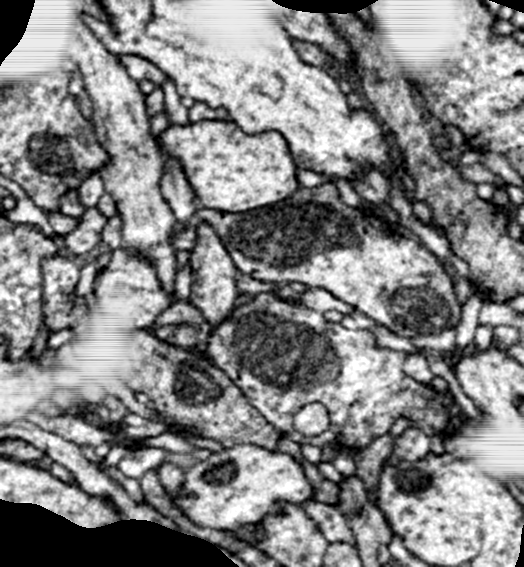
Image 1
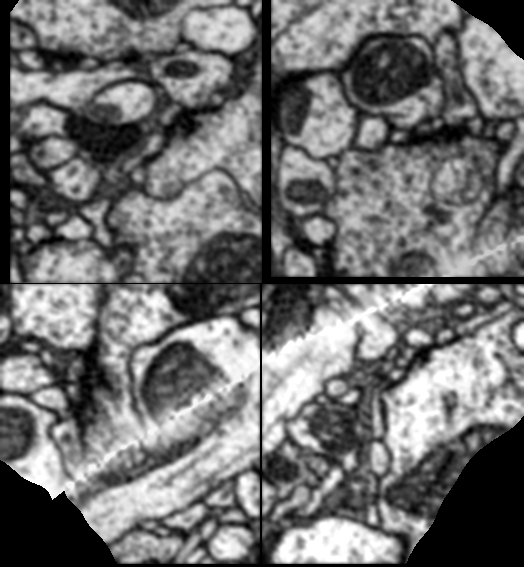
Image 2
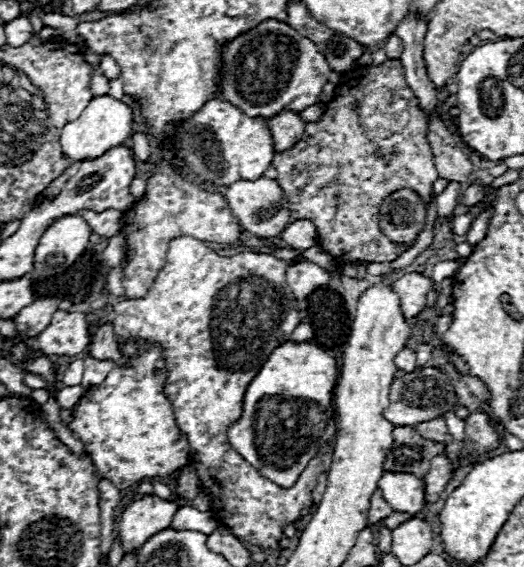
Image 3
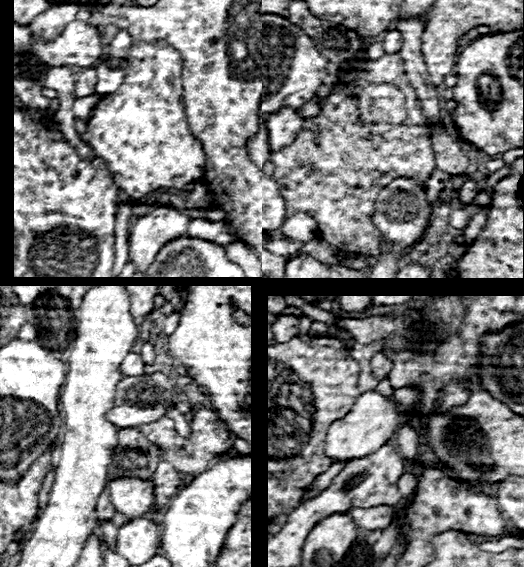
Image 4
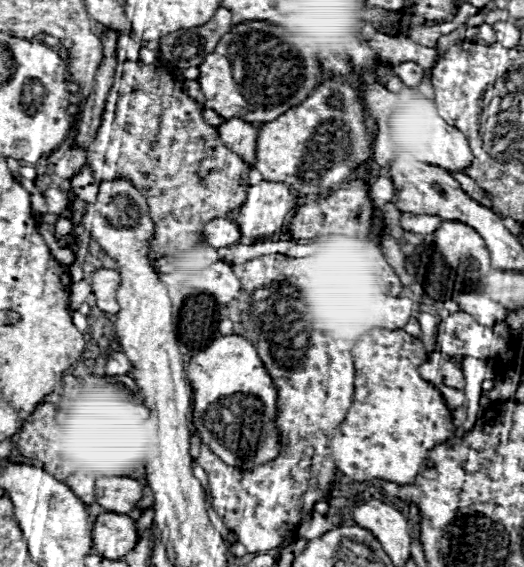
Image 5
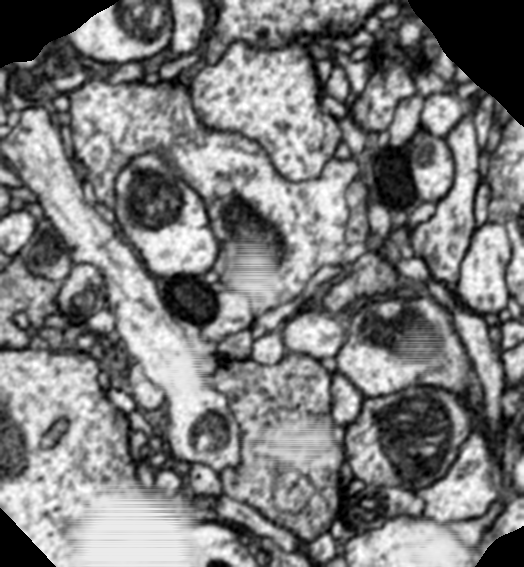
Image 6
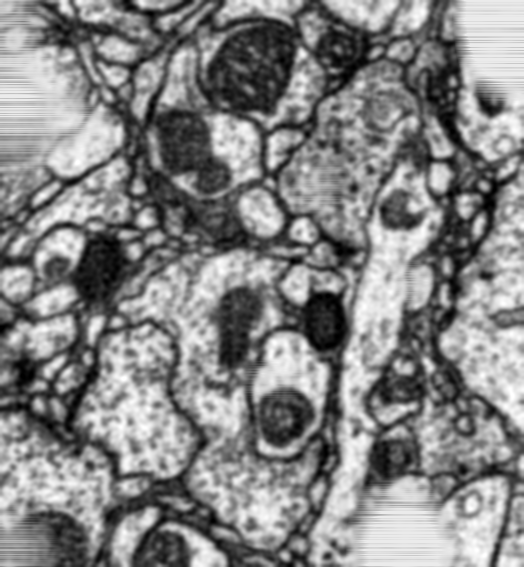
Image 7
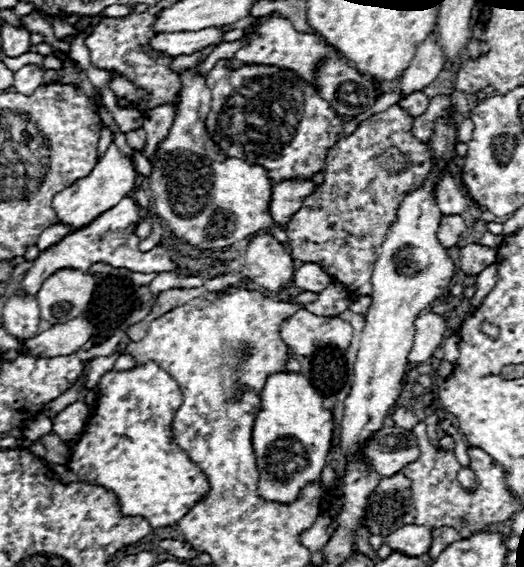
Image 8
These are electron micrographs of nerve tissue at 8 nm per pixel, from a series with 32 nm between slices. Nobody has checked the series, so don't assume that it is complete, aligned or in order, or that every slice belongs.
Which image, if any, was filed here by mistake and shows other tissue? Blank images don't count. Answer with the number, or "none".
1

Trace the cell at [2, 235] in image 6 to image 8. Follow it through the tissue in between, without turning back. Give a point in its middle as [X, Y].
[416, 541]

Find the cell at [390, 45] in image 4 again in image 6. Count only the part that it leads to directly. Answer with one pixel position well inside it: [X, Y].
[321, 550]

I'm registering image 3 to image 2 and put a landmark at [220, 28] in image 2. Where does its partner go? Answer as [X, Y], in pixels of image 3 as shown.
[97, 124]

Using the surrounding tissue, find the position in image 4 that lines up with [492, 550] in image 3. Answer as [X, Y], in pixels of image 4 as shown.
[219, 552]

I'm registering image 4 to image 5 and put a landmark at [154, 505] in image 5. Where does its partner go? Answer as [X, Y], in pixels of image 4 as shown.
[96, 507]

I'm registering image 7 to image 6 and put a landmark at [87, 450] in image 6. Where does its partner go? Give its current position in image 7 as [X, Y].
[503, 282]

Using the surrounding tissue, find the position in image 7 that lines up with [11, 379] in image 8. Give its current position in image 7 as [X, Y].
[7, 340]

